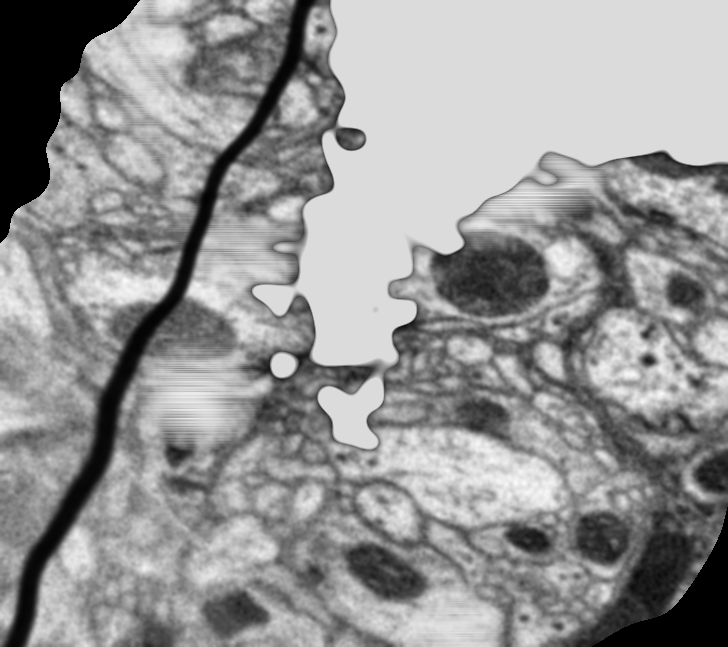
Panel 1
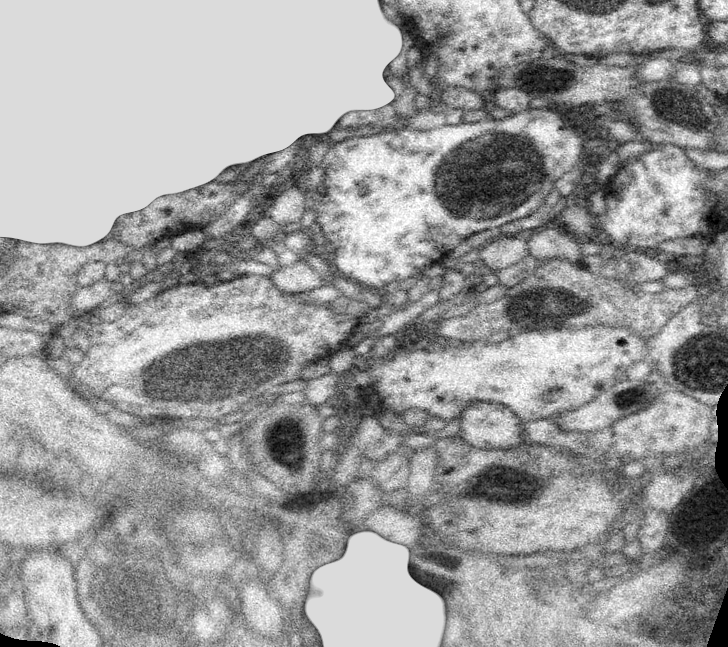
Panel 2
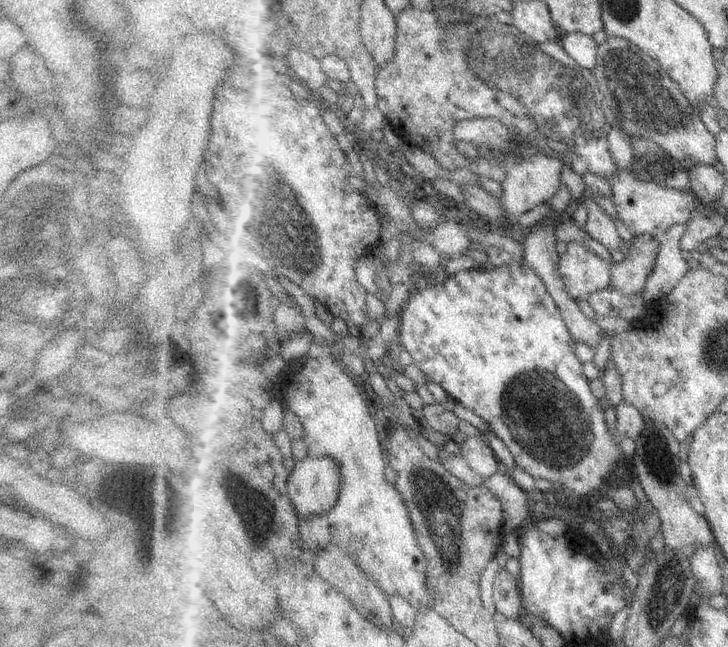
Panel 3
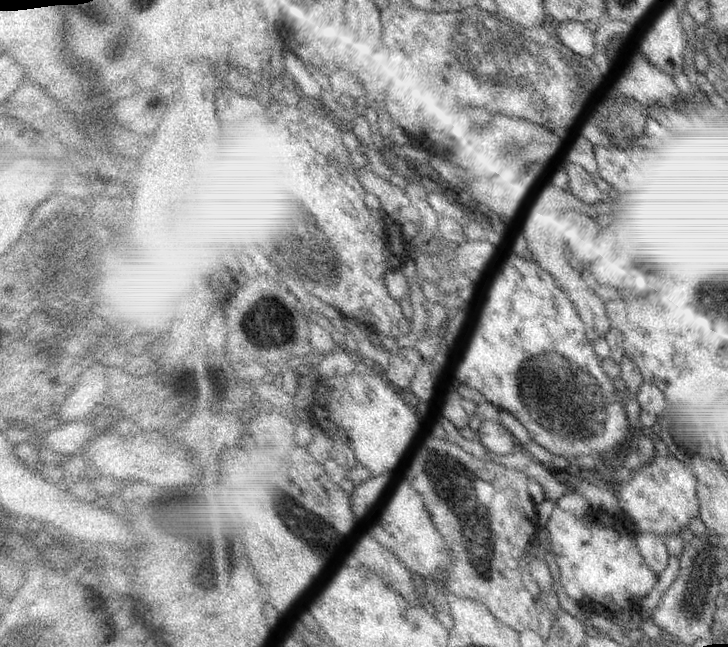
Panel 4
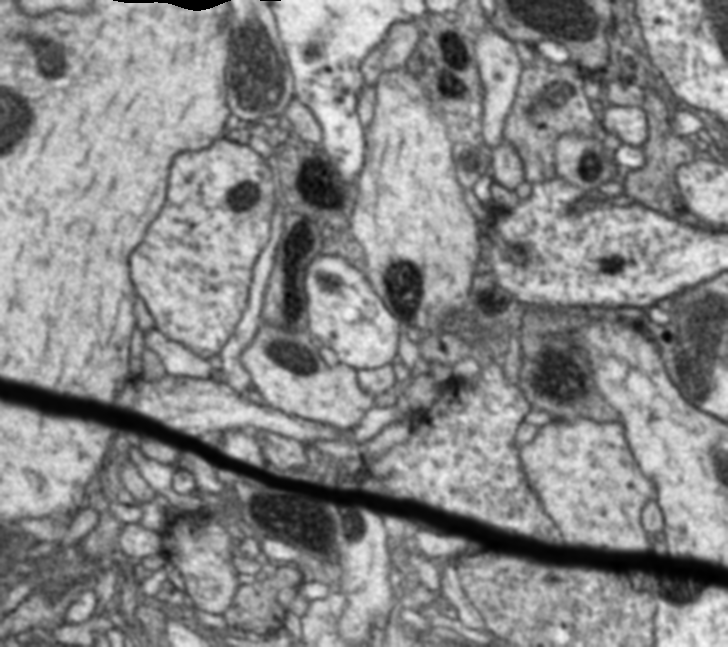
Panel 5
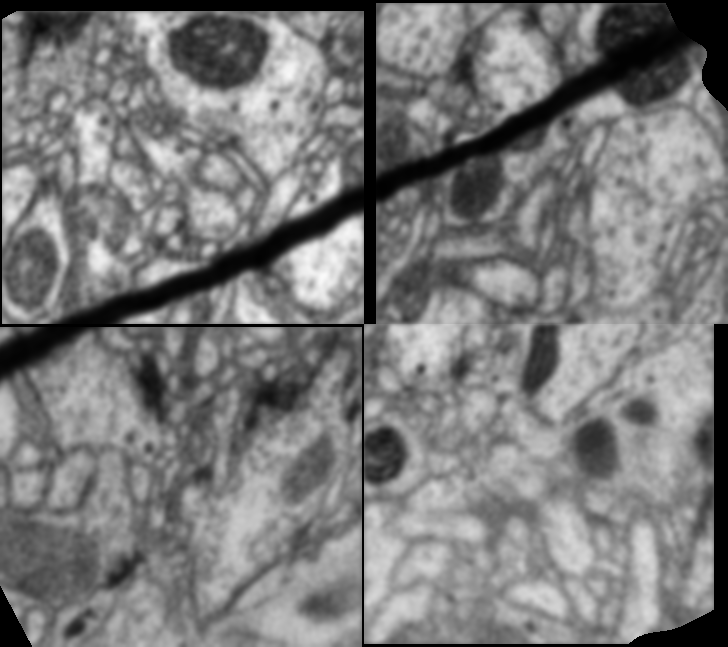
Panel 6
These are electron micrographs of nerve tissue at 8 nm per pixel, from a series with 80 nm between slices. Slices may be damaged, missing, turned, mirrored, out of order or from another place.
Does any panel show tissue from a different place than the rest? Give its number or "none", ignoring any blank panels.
5

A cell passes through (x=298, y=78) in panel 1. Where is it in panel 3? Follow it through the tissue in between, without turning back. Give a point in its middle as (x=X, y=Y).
(x=534, y=182)

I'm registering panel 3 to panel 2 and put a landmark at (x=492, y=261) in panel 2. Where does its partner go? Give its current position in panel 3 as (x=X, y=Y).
(x=469, y=448)

